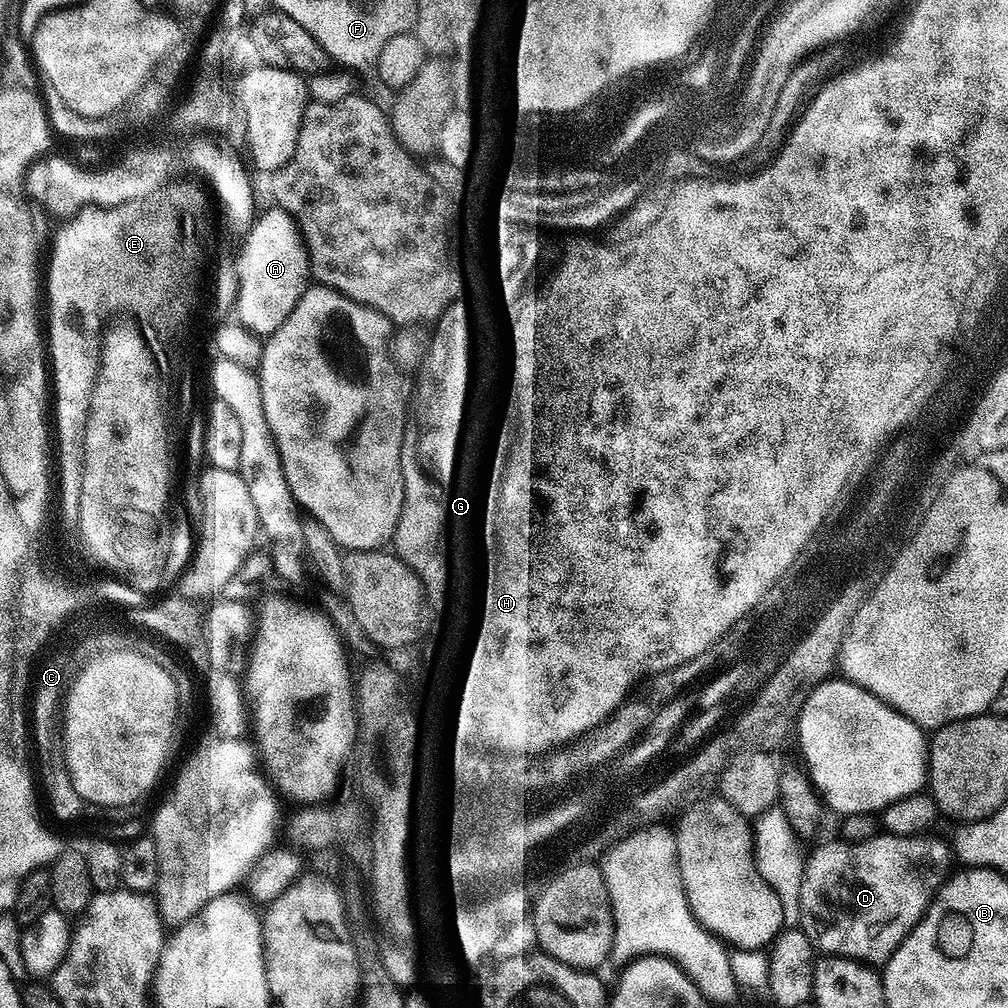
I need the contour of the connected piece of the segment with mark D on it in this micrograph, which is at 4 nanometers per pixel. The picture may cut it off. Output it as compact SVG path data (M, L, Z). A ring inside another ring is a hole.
M877 834L871 836L868 840L857 840L855 842L845 842L843 839L837 838L829 844L824 844L821 848L816 848L812 852L812 857L807 857L806 863L803 865L804 870L804 888L802 890L802 904L806 911L812 915L812 920L816 923L816 932L814 931L814 940L818 945L821 953L830 956L848 956L851 960L861 961L869 966L883 965L894 954L894 950L898 950L898 946L910 935L918 926L918 922L924 918L928 912L928 905L936 898L936 893L940 887L944 885L948 879L952 868L952 856L954 860L954 852L944 840L932 836L936 834L921 834L919 836L889 836L887 834Z

